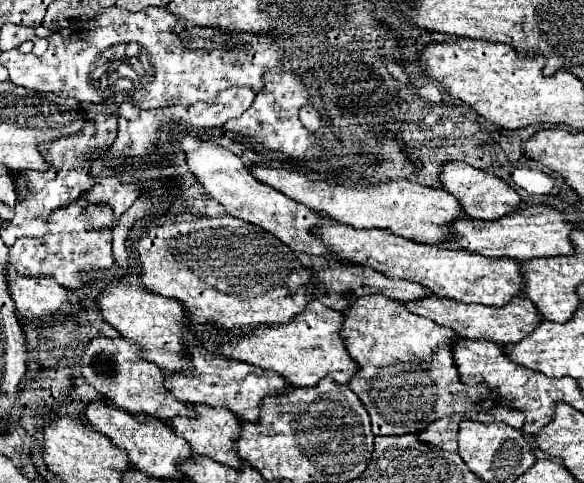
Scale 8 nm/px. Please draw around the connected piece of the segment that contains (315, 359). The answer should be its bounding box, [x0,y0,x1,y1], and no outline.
[217,300,355,386]

